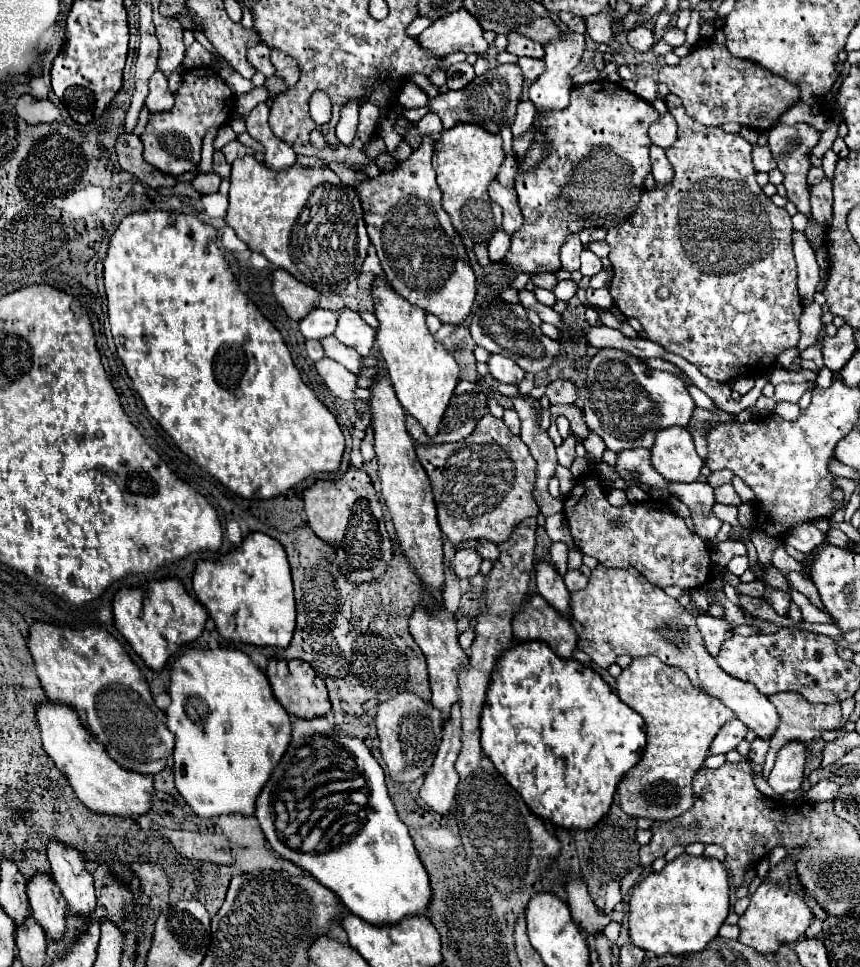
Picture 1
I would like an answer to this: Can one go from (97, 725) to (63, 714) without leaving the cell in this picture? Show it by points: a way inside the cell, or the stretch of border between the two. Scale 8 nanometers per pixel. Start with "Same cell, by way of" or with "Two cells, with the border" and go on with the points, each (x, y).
Two cells, with the border (48, 701), (67, 703), (69, 706), (72, 706), (79, 715), (84, 727), (89, 730), (97, 742), (103, 744), (107, 749), (108, 755), (115, 761)

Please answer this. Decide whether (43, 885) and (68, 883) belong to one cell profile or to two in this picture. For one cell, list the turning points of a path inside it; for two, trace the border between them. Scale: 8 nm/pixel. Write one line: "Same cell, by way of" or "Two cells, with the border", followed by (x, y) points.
Two cells, with the border (50, 875), (53, 877), (53, 880), (57, 883), (57, 886), (59, 887), (59, 890), (61, 891), (63, 898), (66, 900), (68, 911)

